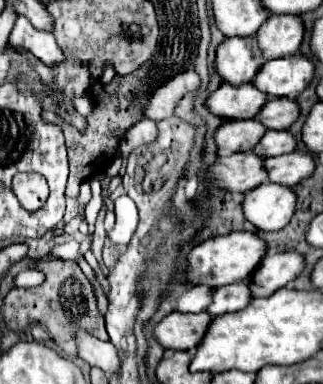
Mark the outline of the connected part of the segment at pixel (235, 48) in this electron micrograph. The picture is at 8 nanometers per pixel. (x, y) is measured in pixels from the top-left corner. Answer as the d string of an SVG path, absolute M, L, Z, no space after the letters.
M233 37L225 39L215 57L217 73L231 85L253 81L257 71L263 67L265 57L255 37Z

